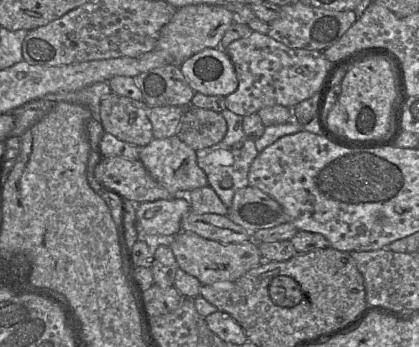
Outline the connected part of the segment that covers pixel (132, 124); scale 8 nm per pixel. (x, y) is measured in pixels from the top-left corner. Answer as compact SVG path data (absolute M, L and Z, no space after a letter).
M111 93L102 98L100 103L100 122L106 133L137 147L148 145L153 139L153 128L148 117L148 107L143 101Z

